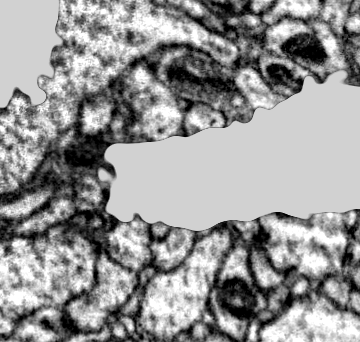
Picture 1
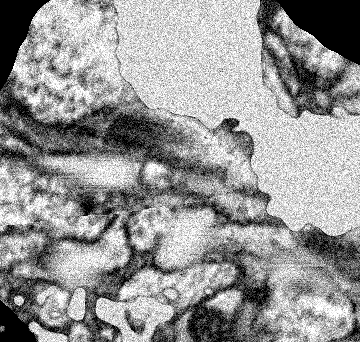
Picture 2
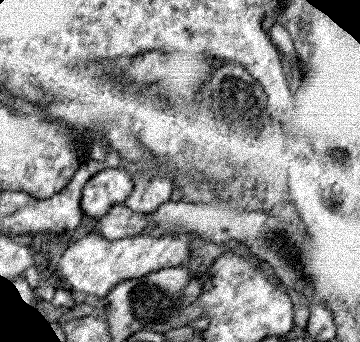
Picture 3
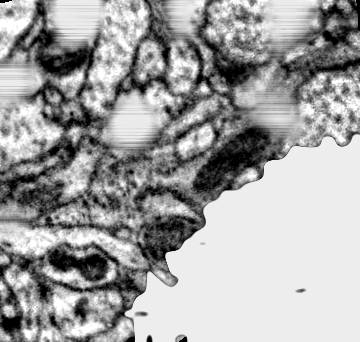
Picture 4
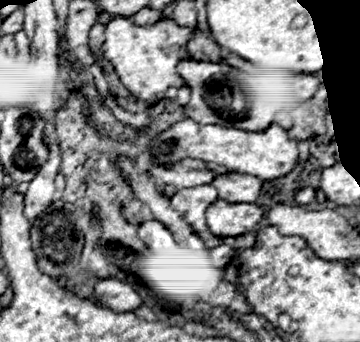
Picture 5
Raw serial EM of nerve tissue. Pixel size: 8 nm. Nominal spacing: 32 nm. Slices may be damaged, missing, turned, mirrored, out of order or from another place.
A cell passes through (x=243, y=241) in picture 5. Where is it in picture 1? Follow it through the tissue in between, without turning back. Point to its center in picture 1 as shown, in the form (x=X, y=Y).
(x=90, y=313)

